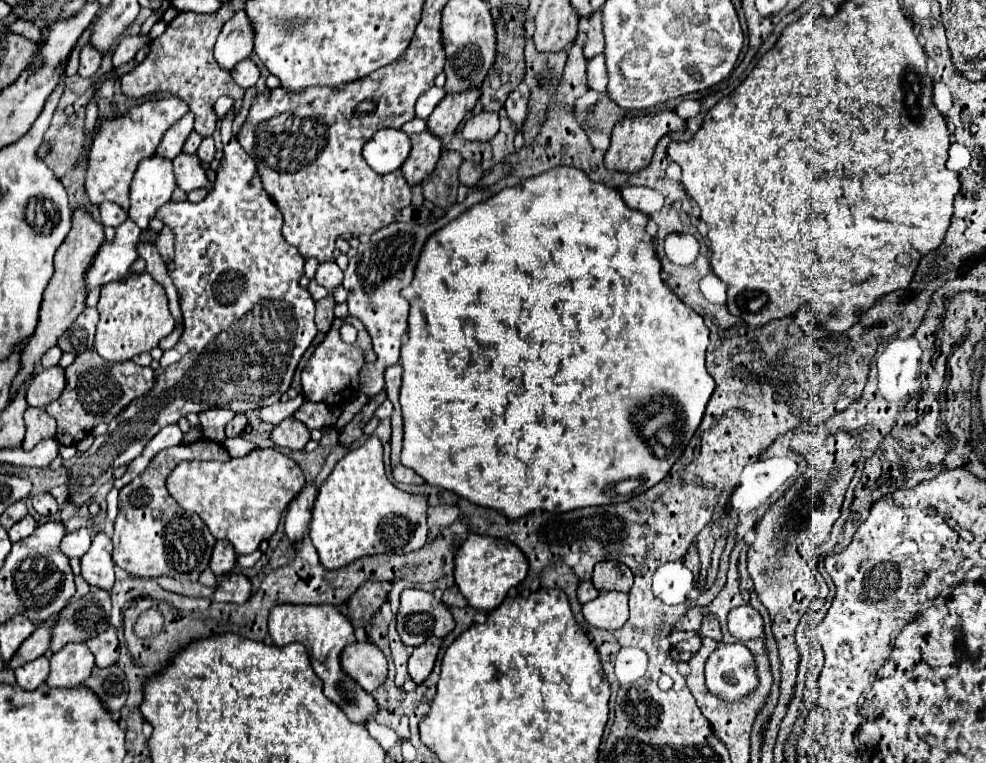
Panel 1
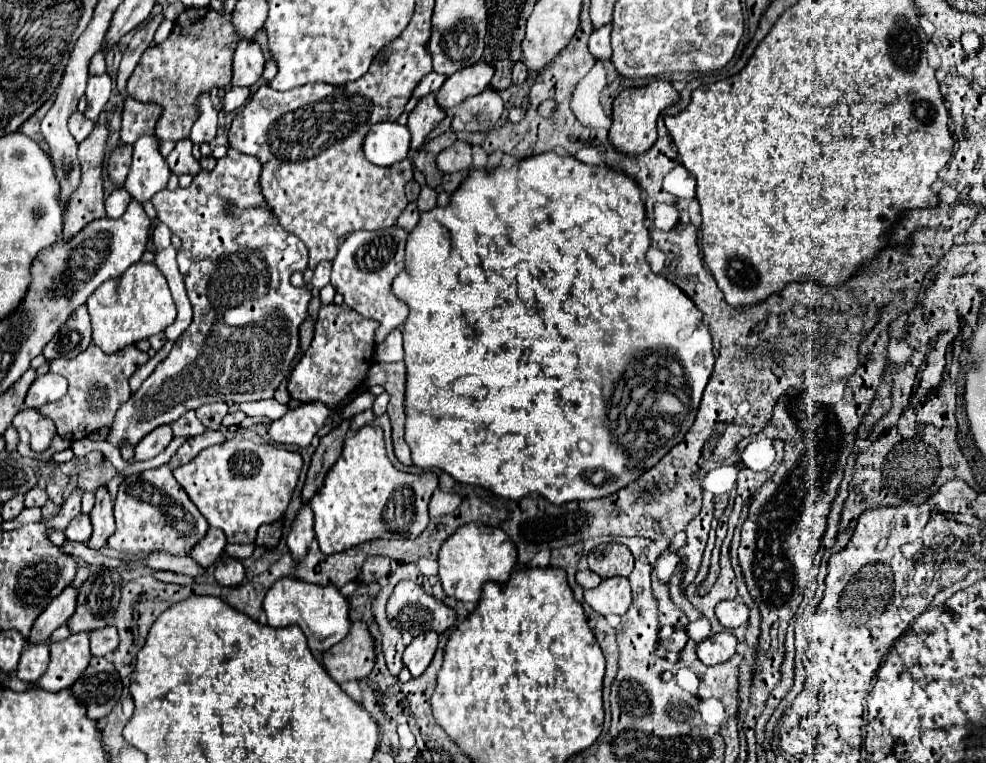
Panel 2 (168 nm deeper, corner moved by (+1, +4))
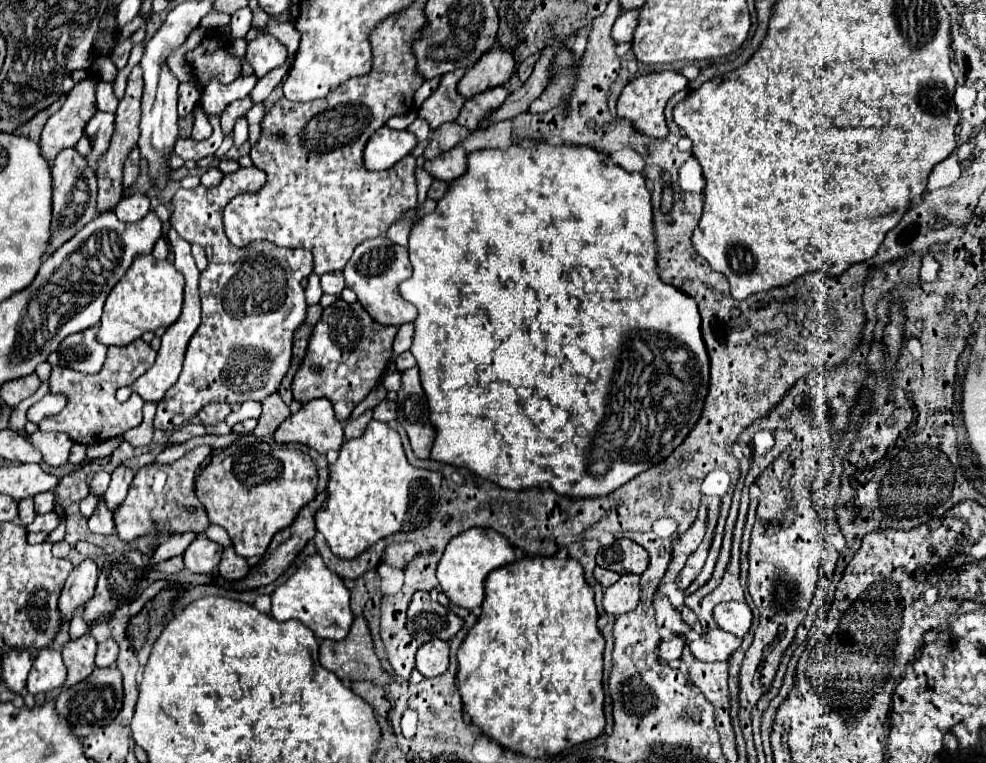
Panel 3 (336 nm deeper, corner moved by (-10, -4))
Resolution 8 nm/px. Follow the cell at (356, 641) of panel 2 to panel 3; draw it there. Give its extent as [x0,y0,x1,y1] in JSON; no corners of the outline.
[319,616,385,682]

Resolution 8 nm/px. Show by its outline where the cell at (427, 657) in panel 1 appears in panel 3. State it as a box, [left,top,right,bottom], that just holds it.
[417,640,449,678]

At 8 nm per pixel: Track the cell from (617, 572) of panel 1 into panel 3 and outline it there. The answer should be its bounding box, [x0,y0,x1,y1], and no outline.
[597,538,647,574]

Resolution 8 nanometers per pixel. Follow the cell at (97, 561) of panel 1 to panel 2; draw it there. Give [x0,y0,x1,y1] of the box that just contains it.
[88,486,114,550]

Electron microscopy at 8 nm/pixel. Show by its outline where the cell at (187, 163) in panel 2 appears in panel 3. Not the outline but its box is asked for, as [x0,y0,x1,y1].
[191,108,213,142]

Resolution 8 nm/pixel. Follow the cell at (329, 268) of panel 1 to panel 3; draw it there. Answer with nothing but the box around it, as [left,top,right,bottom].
[321,272,345,294]

